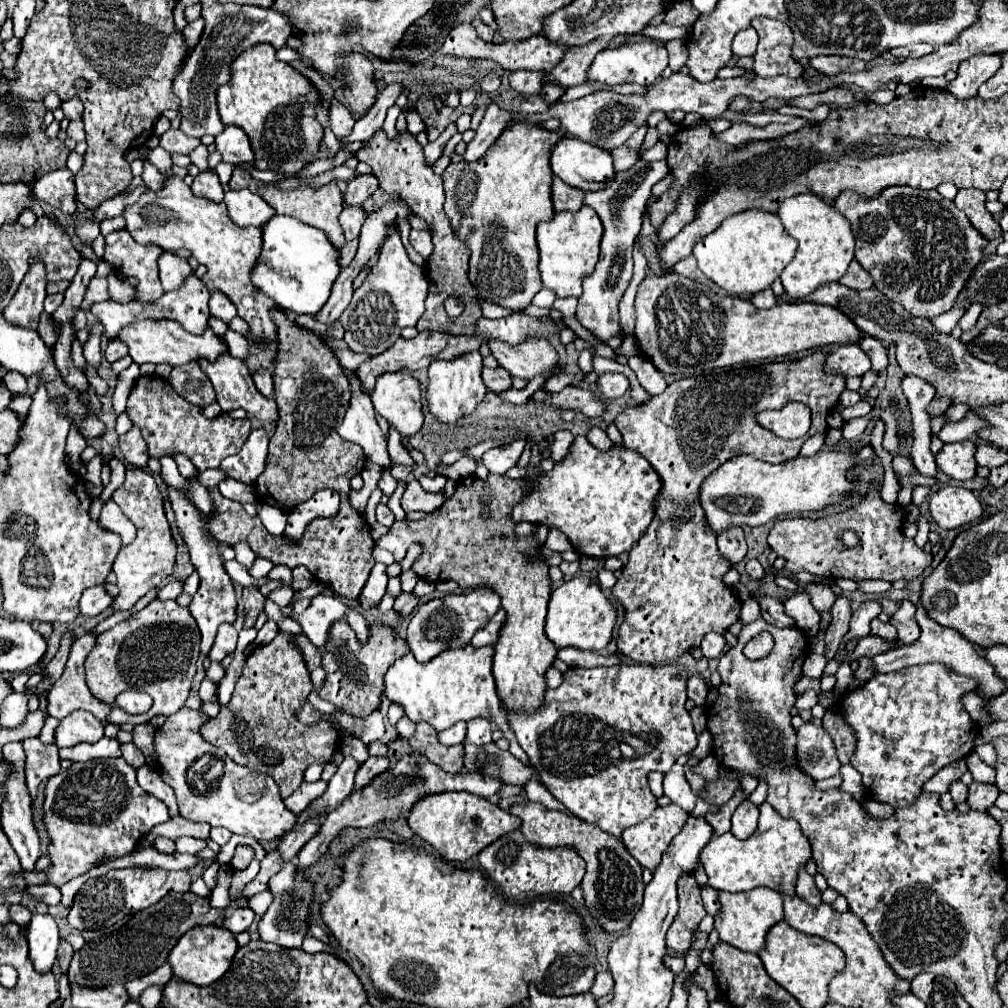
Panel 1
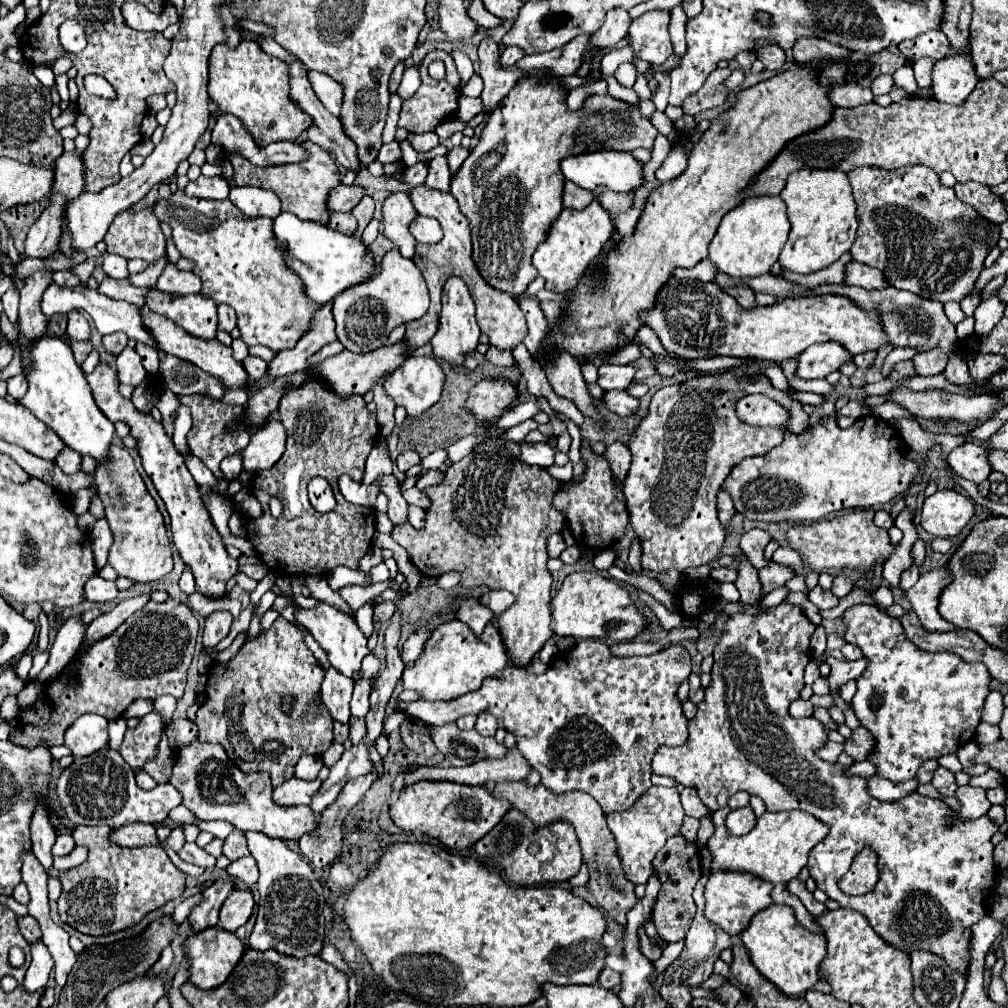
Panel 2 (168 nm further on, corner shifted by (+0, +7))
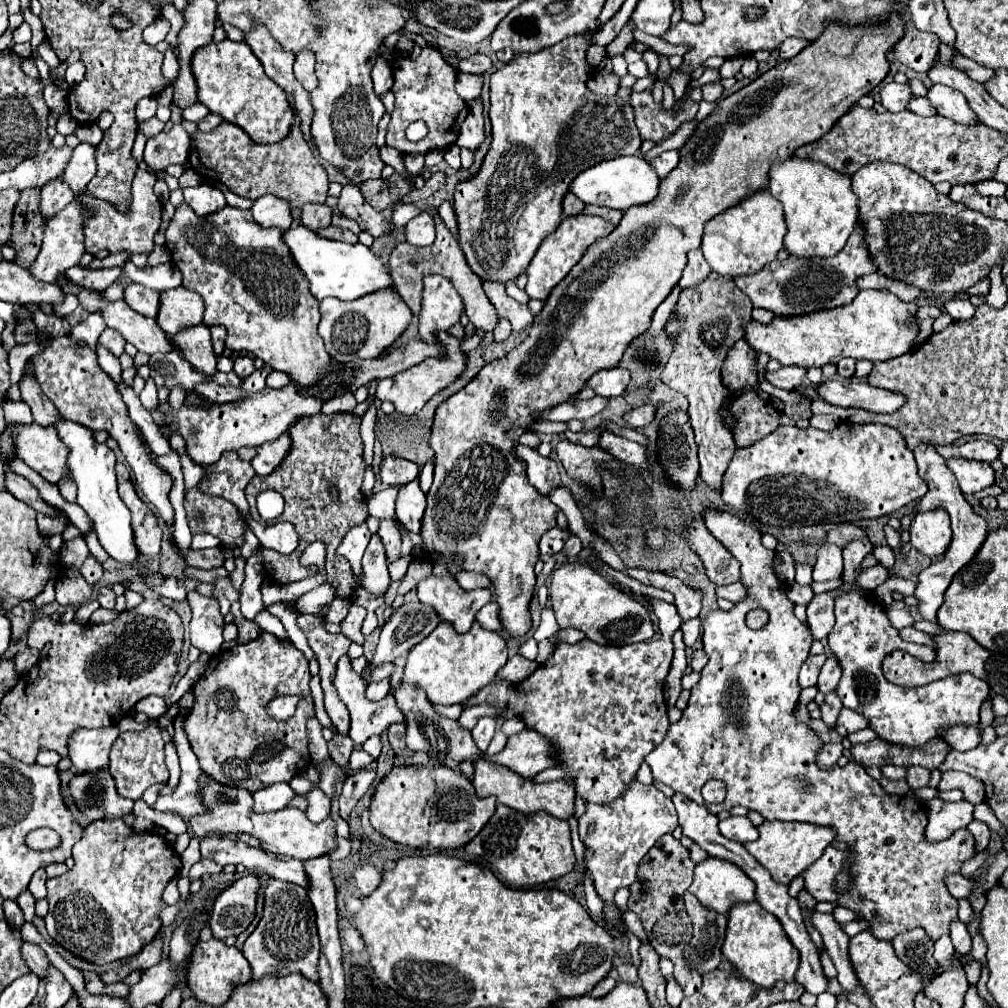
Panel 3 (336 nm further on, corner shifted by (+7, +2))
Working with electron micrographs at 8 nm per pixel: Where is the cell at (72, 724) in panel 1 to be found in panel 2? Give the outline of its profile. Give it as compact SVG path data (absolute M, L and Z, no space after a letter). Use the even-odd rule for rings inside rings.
M82 715L68 727L64 745L76 759L108 747L108 719L100 719L100 715Z

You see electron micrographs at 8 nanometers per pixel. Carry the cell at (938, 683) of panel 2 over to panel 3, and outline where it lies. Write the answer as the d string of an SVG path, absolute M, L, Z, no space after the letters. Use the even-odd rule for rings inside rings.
M855 592L835 598L837 622L833 632L829 634L829 648L843 668L843 676L837 686L837 694L843 706L865 716L869 720L869 728L881 740L907 748L923 748L925 744L929 744L929 740L939 738L943 728L953 728L959 724L977 726L979 708L989 696L989 686L985 684L985 680L969 672L953 674L917 688L895 686L885 680L881 664L889 652L903 650L911 656L933 660L933 650L929 646L901 640L899 632L887 620L883 604L871 600L873 598L861 598Z

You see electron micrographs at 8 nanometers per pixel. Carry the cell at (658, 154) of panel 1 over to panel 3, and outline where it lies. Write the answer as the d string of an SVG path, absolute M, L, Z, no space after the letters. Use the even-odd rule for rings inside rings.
M571 36L567 40L561 40L561 44L555 44L551 48L545 48L541 52L535 52L535 54L525 54L525 56L515 56L509 64L505 64L503 68L495 70L491 74L491 108L489 108L489 118L491 118L491 134L493 134L493 140L491 140L491 146L489 146L489 152L485 154L483 158L483 164L479 168L479 172L475 176L471 176L469 180L463 180L457 184L455 188L455 198L453 198L453 210L455 210L455 216L457 216L457 226L459 226L459 246L463 248L465 252L465 258L467 258L467 264L469 268L481 278L481 280L491 280L491 282L501 282L501 284L507 284L509 280L517 280L529 266L531 258L535 256L537 248L541 246L541 242L555 232L555 228L559 226L561 222L561 200L563 196L567 194L569 190L569 184L571 180L583 172L585 168L597 164L597 162L603 162L603 160L611 160L611 158L617 158L617 156L631 156L631 154L637 154L639 148L641 148L641 136L637 132L637 126L635 126L635 114L633 114L633 106L625 100L621 100L619 96L597 96L593 94L591 90L587 90L585 86L585 80L589 78L591 70L587 60L585 60L585 52L587 52L587 42L585 42L585 36Z

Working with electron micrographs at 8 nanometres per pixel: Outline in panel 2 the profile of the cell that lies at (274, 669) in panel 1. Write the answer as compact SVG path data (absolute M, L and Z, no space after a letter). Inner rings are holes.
M278 617L264 635L246 641L236 653L236 657L232 657L230 661L216 661L210 665L206 697L200 705L200 711L196 713L198 739L202 743L222 745L230 761L244 773L266 771L272 779L272 785L278 787L280 783L294 777L294 767L302 755L322 755L332 743L332 717L326 711L326 707L320 707L318 703L318 715L312 721L304 721L308 707L320 701L322 679L324 671L318 665L312 651L306 647L302 631L296 625L288 623L284 617ZM286 695L292 695L296 699L292 715L284 715L280 711L280 697Z

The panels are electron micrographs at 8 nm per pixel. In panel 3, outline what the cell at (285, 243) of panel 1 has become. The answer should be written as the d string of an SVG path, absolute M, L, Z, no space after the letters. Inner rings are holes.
M295 224L289 230L285 230L283 240L289 246L299 270L309 280L311 294L319 302L325 300L327 296L333 296L339 300L357 300L369 292L375 292L379 288L393 284L393 280L391 280L387 268L381 264L381 260L367 246L363 246L359 242L347 244L347 242L339 242L339 240L329 240L301 224Z

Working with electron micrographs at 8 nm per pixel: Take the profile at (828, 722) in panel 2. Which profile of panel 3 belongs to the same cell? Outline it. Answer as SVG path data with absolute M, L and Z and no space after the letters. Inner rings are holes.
M811 719L808 726L817 732L817 735L824 743L841 743L844 739L841 735L837 733L834 729L829 729L824 723L819 723L819 719Z

